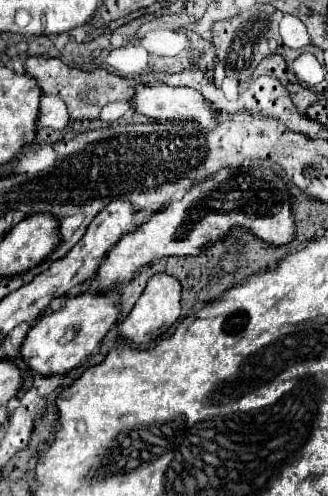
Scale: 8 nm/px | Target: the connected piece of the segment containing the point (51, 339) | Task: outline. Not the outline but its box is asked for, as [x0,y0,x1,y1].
[22,292,120,374]

